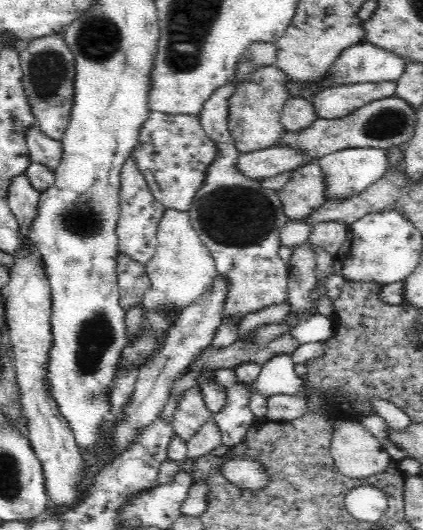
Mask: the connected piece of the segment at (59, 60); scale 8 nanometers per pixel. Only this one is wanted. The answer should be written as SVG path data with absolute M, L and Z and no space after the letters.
M63 33L37 37L20 51L22 82L30 101L36 125L47 137L60 141L66 132L74 104L75 58L64 40Z

